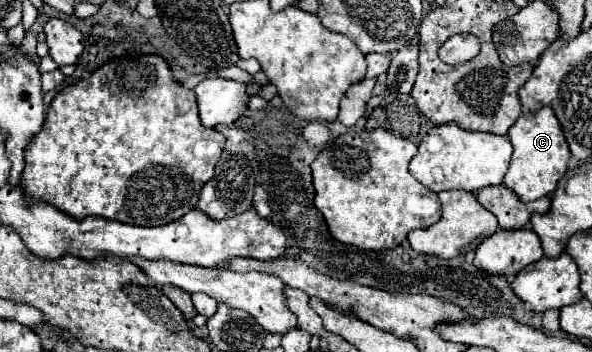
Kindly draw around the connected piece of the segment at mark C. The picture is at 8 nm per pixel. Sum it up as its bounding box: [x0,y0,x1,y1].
[505,106,571,202]

